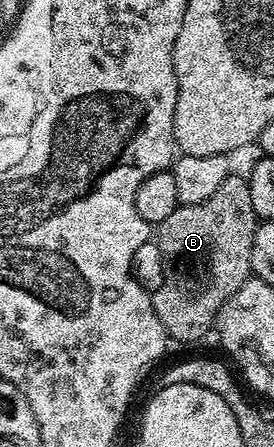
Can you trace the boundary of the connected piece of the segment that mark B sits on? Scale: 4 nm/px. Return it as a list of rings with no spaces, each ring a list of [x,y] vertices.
[[[236,172],[229,173],[228,179],[202,204],[186,204],[177,206],[166,220],[162,220],[154,230],[156,250],[164,261],[164,279],[157,290],[151,291],[154,312],[158,320],[162,320],[164,330],[169,339],[176,342],[196,342],[207,330],[213,329],[216,316],[222,304],[242,288],[242,284],[252,273],[252,249],[254,248],[254,232],[258,219],[254,212],[254,204],[250,204],[250,188],[247,177],[239,178]]]

